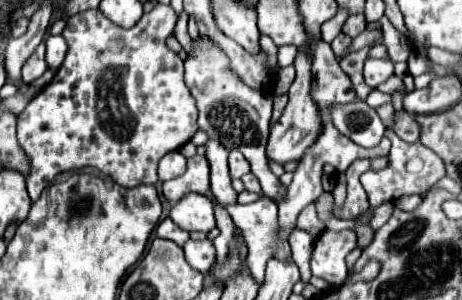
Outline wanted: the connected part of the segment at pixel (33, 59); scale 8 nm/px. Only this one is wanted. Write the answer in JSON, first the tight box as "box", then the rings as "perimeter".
{"box":[22,43,46,83],"perimeter":[[[40,43],[36,47],[36,51],[26,59],[24,67],[22,67],[22,81],[30,83],[32,79],[38,79],[44,71],[46,71],[46,61],[44,61],[44,49],[46,45]]]}

